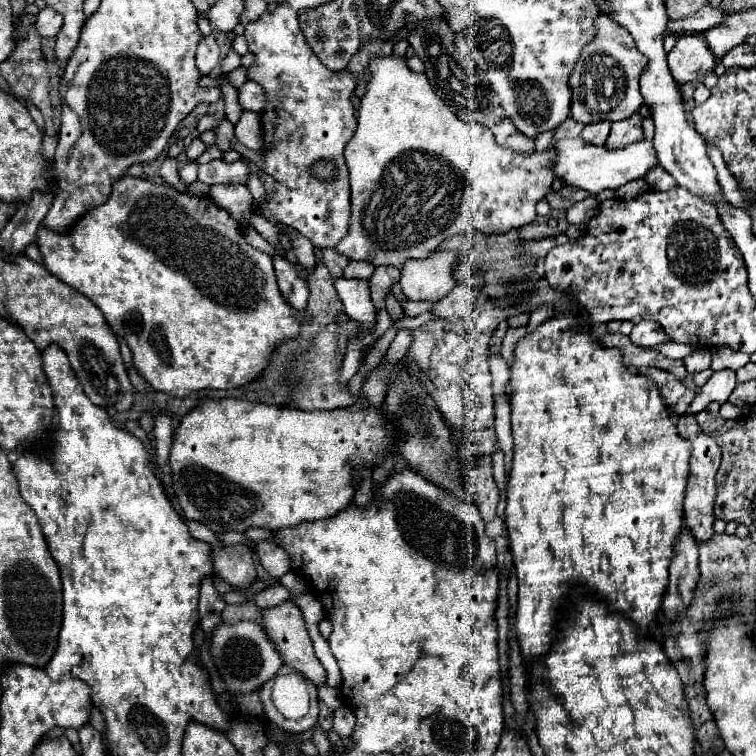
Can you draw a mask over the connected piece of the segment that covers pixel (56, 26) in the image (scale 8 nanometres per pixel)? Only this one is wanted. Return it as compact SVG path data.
M45 7L37 13L37 31L41 37L55 37L63 25L63 17L55 13L55 9Z

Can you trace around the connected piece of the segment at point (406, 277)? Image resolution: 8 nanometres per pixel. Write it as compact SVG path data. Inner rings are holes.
M435 249L425 259L409 259L401 269L401 287L407 299L419 301L439 301L455 285L453 265L457 265L457 255L453 251Z

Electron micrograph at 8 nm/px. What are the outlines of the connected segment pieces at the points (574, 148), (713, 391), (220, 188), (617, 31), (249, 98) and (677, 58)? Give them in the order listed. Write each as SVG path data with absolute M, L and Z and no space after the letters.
M581 137L557 141L553 147L557 149L555 175L563 177L567 185L575 185L579 189L585 189L591 195L595 195L603 189L617 189L633 179L643 179L645 173L659 163L653 143L647 139L627 145L625 149L607 149L607 145L603 145L603 147L589 145Z
M731 369L715 371L711 375L711 379L699 389L699 393L695 395L695 399L689 405L687 413L699 413L699 411L703 411L709 401L717 401L717 403L727 401L729 395L731 395L731 391L735 389L735 385L737 385L735 371L731 371Z
M215 185L211 187L211 199L241 223L241 227L249 225L253 213L253 197L251 193L243 193L243 185Z
M603 13L595 21L597 37L591 45L583 47L583 53L571 75L571 117L579 123L593 123L601 119L621 121L631 117L641 105L643 95L639 91L639 77L647 67L647 57L639 53L633 37L619 23L611 21Z
M247 81L243 87L239 87L239 103L243 109L261 113L265 107L265 89L261 89L257 81Z
M699 33L681 35L673 51L667 55L667 61L677 83L699 81L707 71L713 71L715 67L715 57Z

